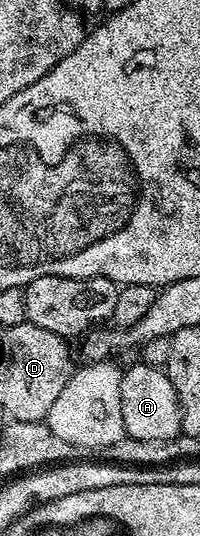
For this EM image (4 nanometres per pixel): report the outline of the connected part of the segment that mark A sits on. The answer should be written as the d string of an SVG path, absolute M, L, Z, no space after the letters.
M135 362L123 371L120 382L120 414L124 414L124 430L131 440L160 442L183 435L182 404L172 382L161 368Z

